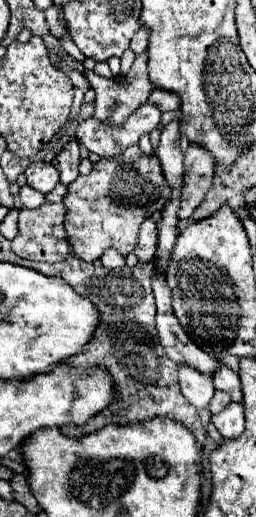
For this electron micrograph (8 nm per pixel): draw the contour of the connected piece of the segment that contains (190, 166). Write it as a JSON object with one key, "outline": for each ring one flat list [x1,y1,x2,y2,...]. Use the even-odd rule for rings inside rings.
{"outline":[[192,143,184,153,184,187,180,199,178,219,190,219,194,209,202,203,208,187,212,185,214,157,200,145]]}

